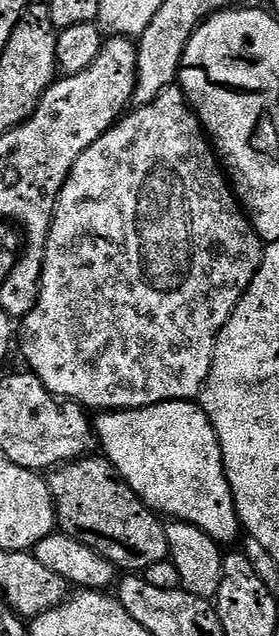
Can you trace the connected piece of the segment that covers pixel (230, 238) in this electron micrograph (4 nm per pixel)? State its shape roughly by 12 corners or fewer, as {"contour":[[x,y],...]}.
{"contour":[[177,85],[75,161],[28,370],[196,400],[263,240]]}

